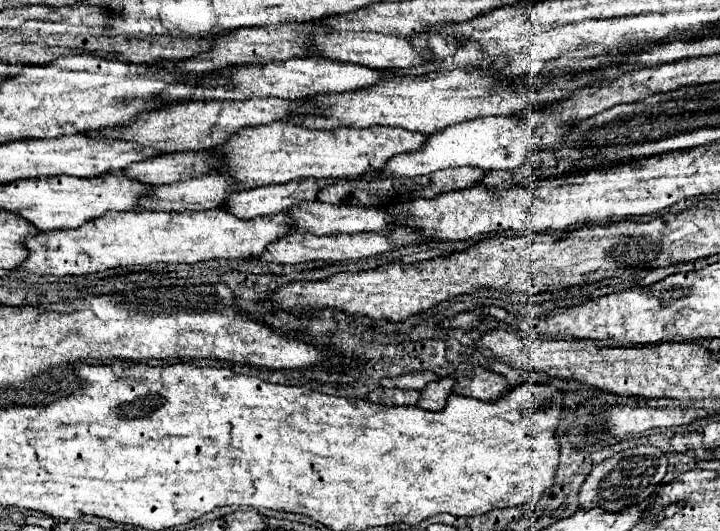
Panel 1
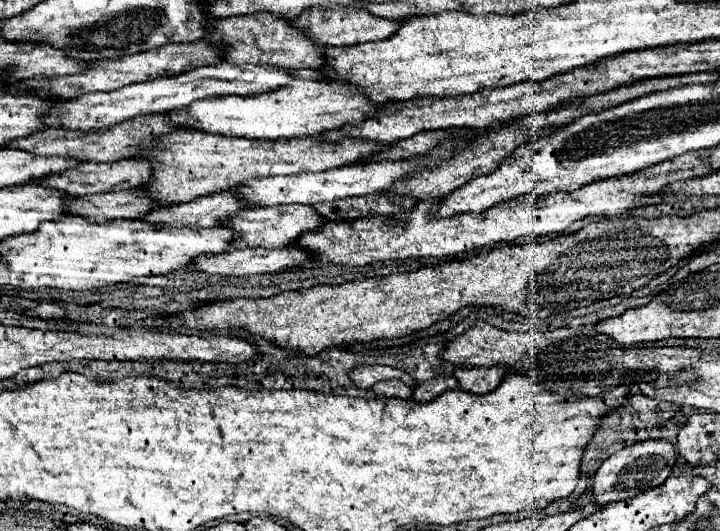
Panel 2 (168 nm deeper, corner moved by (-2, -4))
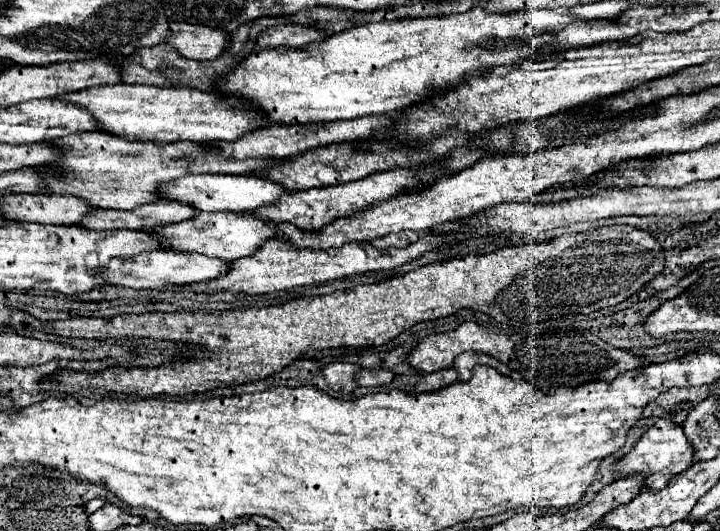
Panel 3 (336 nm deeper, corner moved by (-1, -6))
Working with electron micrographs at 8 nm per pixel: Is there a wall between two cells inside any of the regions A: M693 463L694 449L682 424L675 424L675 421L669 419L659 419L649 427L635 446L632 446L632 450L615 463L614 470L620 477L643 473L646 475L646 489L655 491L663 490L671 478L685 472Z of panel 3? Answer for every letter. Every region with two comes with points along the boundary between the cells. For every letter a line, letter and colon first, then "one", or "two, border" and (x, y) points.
A: one

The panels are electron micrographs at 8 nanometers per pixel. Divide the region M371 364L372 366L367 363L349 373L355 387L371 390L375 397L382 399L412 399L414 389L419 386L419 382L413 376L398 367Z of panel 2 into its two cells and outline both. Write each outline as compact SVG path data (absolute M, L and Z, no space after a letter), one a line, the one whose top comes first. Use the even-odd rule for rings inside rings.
M367 363L364 366L360 366L349 373L349 377L354 383L355 387L363 390L371 390L374 384L378 382L401 380L404 384L410 386L410 388L417 388L419 382L410 376L408 372L401 370L398 367L376 365L375 363Z
M401 380L378 382L372 386L371 391L375 397L400 398L400 400L411 400L414 393L414 389Z

